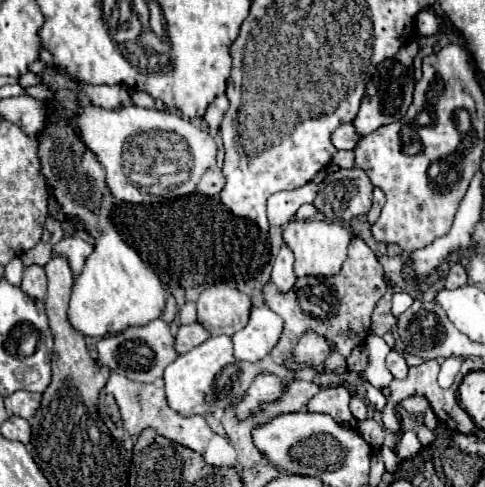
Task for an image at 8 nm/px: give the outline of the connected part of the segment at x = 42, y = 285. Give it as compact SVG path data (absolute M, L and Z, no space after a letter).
M26 266L24 268L24 278L22 278L22 286L20 286L28 296L44 300L46 296L46 274L42 266Z

